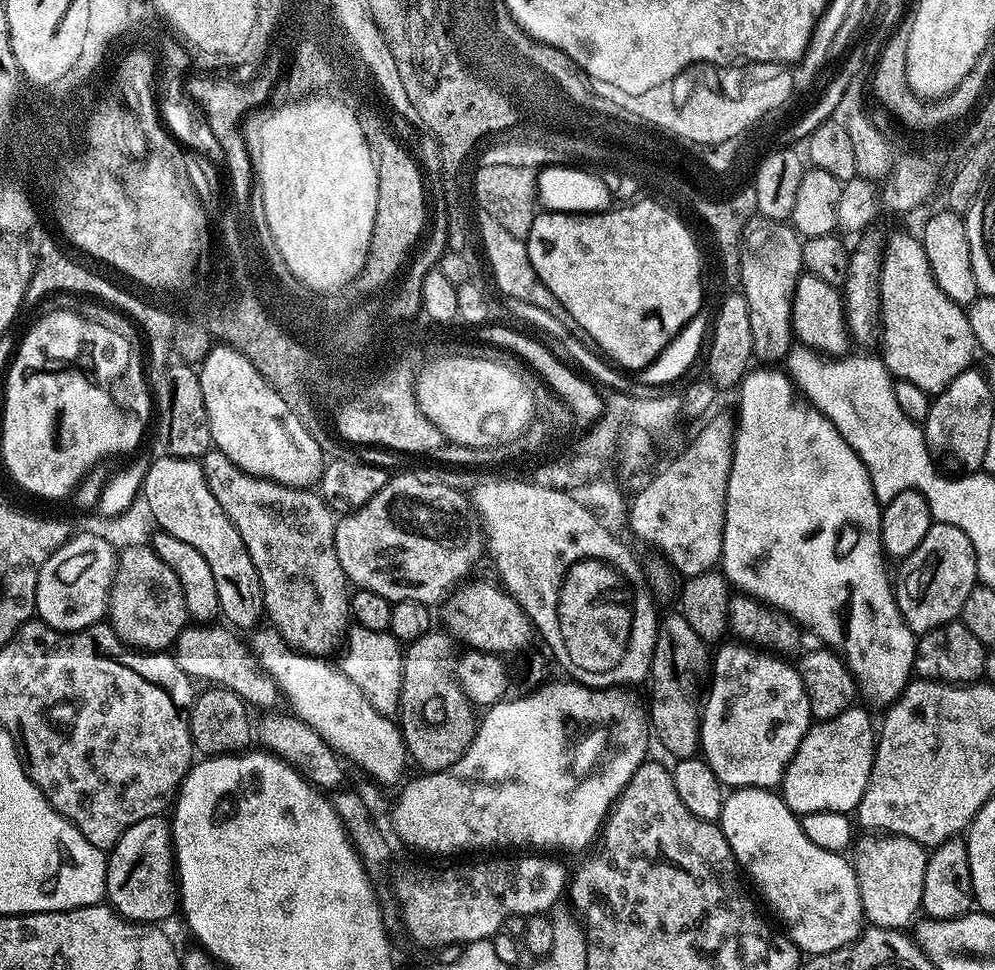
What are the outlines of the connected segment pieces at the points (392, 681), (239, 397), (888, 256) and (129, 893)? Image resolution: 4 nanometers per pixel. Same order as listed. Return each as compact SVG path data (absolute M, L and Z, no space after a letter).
M359 626L347 629L346 639L342 644L344 657L338 660L340 671L366 694L370 706L383 716L395 717L400 711L400 691L402 690L402 666L404 658L400 641L393 638L391 632L375 632Z
M226 344L213 350L212 356L203 360L198 368L213 445L222 454L226 454L230 462L251 476L262 476L265 480L275 480L277 484L288 484L292 488L315 485L324 470L326 455L320 449L319 442L308 433L307 426L296 417L295 410L264 381L265 373L260 373L255 367L257 365L248 360L239 349Z
M896 232L882 247L880 258L880 328L878 340L884 343L882 359L889 372L898 380L914 382L914 386L922 386L929 394L939 394L958 378L958 374L969 371L973 367L972 359L978 356L978 345L974 338L974 330L970 330L967 311L954 303L934 282L934 274L930 270L930 262L926 258L921 237L911 236L908 232Z
M163 815L132 824L106 856L106 900L113 912L138 924L159 925L178 908L172 830Z

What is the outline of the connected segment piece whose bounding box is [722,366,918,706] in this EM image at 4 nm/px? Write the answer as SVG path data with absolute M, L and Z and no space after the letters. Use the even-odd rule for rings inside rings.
M772 366L753 367L748 375L740 381L738 393L740 392L740 417L734 420L734 435L732 437L732 465L728 475L728 489L726 490L726 522L724 523L724 551L722 553L722 571L733 589L747 592L771 604L779 612L784 612L792 617L801 629L813 632L817 641L823 642L829 649L840 650L844 644L843 659L846 661L852 677L856 679L859 691L864 692L876 704L887 706L903 692L904 687L913 679L916 667L916 642L917 633L910 631L902 614L896 605L893 585L890 583L890 576L884 573L885 553L880 543L880 513L882 505L876 499L874 486L870 482L870 474L858 458L858 454L838 434L834 422L826 418L807 400L798 398L797 389L794 387L791 376L787 371L775 372Z

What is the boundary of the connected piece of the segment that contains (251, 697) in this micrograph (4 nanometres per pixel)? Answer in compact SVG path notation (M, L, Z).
M196 622L185 627L174 645L174 655L178 666L182 666L184 673L192 677L193 681L208 680L204 682L212 686L229 688L253 709L275 709L272 707L278 702L281 703L282 693L280 687L274 682L274 678L260 665L260 659L251 647L245 641L243 644L236 637L239 635L231 627L215 628L216 626L212 622Z

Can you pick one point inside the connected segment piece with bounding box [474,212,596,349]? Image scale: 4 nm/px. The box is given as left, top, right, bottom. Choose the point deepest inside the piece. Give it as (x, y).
(508, 258)

